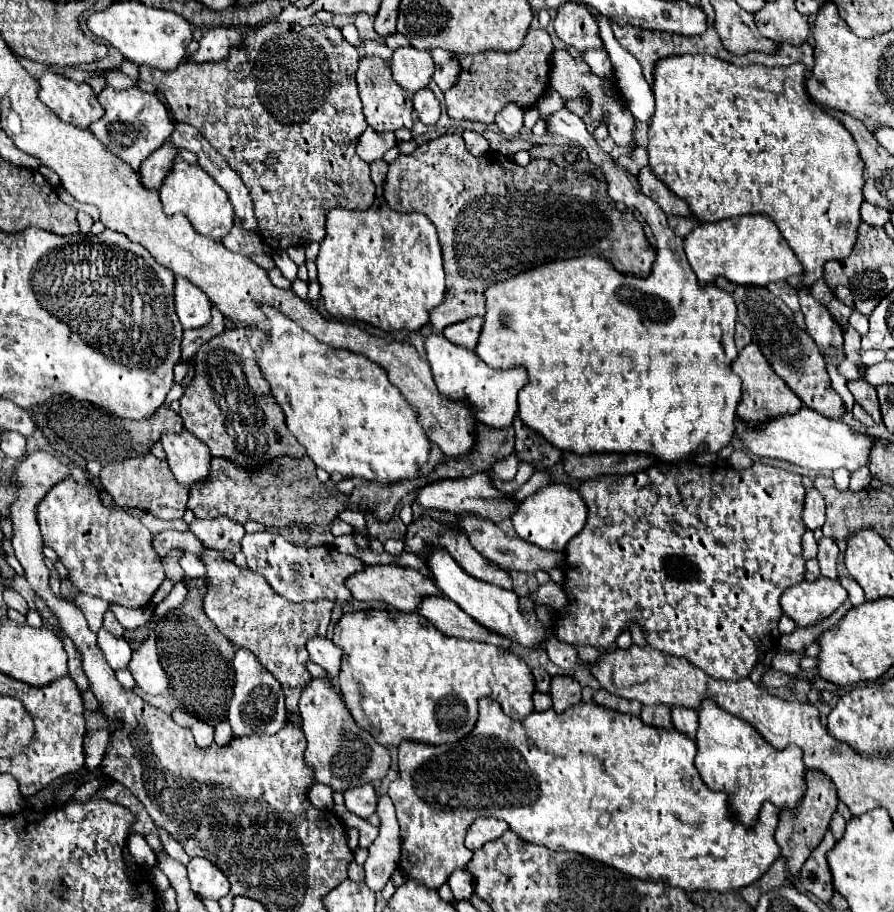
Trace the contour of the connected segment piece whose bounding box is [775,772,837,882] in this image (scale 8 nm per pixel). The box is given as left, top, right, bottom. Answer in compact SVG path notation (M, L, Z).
M811 772L805 774L805 780L807 780L807 792L801 802L801 808L795 814L791 814L789 810L781 810L779 826L775 830L775 842L781 848L781 858L787 860L787 870L793 874L793 882L797 882L797 874L799 874L803 862L807 860L807 856L823 840L831 814L837 808L835 786L831 784L831 780L827 780L825 776L811 776Z

